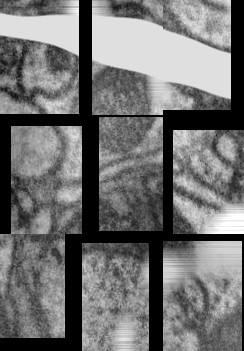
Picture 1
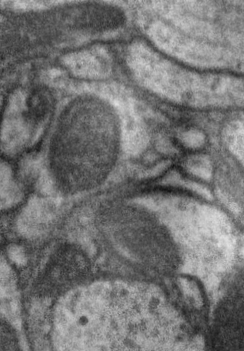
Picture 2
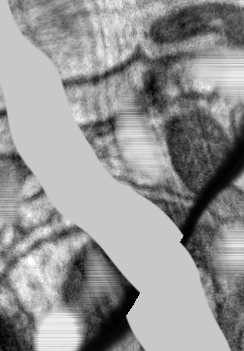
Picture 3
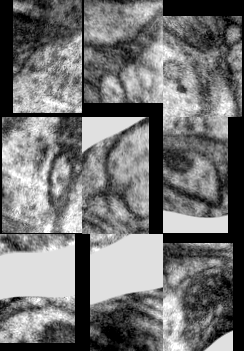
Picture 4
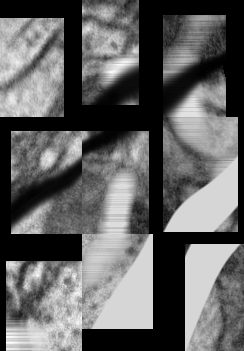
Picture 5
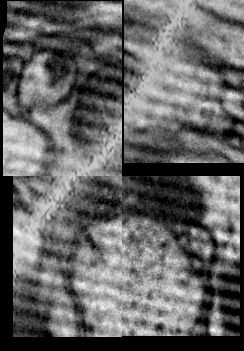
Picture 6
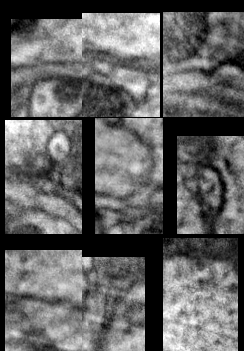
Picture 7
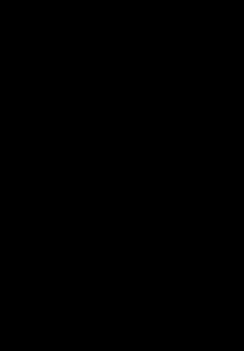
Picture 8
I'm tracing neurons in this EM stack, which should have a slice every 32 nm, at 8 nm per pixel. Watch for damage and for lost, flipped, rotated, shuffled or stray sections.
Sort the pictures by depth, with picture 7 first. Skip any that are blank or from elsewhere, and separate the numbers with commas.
7, 4, 6, 1, 3, 5, 2

